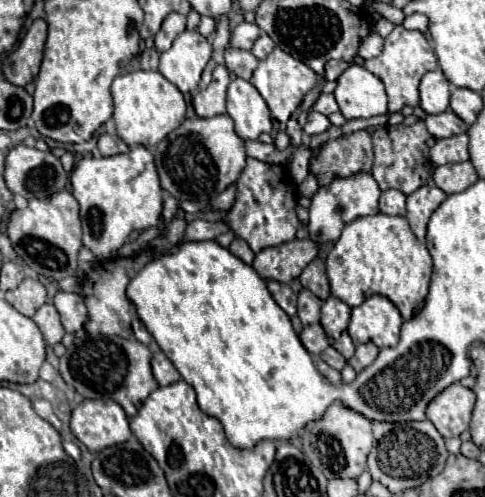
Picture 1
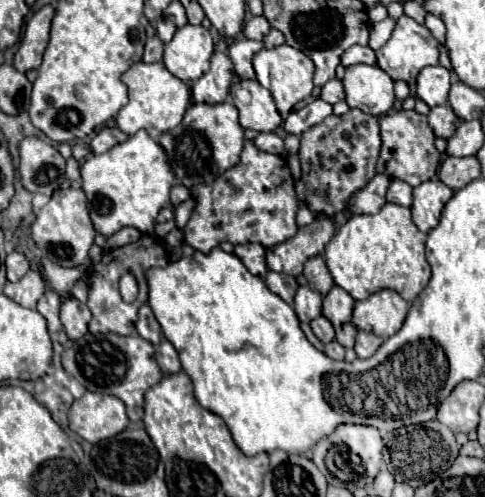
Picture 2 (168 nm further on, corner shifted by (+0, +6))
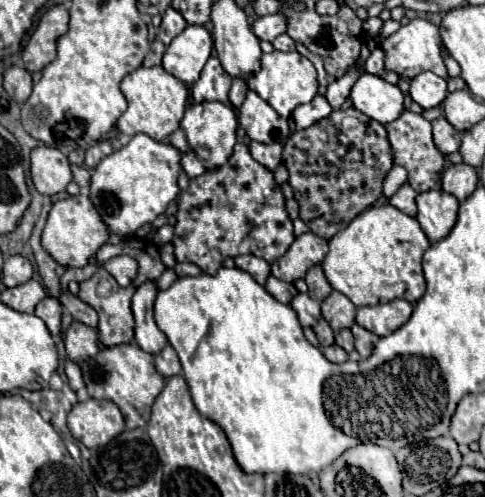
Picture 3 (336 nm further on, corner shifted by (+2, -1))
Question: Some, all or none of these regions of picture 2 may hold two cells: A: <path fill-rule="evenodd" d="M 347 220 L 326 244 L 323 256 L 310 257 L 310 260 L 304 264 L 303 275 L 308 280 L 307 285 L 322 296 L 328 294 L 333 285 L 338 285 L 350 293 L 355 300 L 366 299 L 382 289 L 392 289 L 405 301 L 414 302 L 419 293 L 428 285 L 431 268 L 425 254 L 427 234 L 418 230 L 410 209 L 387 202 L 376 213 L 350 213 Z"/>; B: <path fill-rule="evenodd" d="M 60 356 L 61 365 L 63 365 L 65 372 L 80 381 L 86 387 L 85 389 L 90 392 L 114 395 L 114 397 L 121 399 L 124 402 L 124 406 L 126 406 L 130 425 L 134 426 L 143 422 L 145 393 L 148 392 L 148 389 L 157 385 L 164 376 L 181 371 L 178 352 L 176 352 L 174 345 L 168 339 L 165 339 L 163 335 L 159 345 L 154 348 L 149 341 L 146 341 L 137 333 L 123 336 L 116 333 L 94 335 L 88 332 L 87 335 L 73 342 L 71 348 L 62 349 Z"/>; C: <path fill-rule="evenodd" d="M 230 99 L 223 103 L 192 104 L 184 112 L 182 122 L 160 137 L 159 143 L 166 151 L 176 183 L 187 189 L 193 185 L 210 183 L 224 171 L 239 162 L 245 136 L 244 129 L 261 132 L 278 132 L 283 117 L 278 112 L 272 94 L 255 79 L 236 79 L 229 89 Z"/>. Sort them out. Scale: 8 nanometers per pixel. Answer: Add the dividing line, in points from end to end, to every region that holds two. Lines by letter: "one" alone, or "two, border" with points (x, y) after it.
A: two, border (323, 256), (328, 270), (335, 284)
B: two, border (155, 348), (154, 360), (165, 375)
C: two, border (228, 100), (237, 110), (238, 121), (243, 129)

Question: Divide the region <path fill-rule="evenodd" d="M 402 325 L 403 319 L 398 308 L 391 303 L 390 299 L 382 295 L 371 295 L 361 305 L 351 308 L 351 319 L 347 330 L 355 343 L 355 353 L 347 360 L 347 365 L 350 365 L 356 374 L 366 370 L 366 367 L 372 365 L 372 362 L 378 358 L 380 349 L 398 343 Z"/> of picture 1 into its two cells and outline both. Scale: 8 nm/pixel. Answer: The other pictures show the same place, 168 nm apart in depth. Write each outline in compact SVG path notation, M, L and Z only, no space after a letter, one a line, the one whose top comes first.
M371 295L361 305L351 308L347 330L355 344L374 343L376 347L391 347L399 341L403 319L390 299Z
M374 343L355 344L354 356L347 360L347 365L350 365L356 374L360 373L372 365L372 362L378 358L379 352L380 348L376 347Z

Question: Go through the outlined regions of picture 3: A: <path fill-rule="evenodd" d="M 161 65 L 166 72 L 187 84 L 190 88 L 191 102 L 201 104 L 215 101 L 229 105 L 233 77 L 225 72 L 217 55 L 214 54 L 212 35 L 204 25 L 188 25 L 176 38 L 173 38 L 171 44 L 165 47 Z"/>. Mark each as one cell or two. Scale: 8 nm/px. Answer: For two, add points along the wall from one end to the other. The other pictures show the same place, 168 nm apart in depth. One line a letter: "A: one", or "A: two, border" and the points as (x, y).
A: two, border (213, 53), (205, 61), (197, 79), (188, 86)

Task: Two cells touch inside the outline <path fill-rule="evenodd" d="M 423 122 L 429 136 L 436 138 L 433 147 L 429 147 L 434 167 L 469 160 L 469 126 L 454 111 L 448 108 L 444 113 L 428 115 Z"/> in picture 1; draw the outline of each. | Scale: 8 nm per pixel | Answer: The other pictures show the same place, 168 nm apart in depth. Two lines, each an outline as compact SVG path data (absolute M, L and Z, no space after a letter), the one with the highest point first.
M449 108L438 115L428 115L423 121L429 136L436 139L448 138L454 135L467 134L469 126Z
M468 134L436 139L433 147L429 147L430 162L435 167L467 161L469 160L468 144Z

